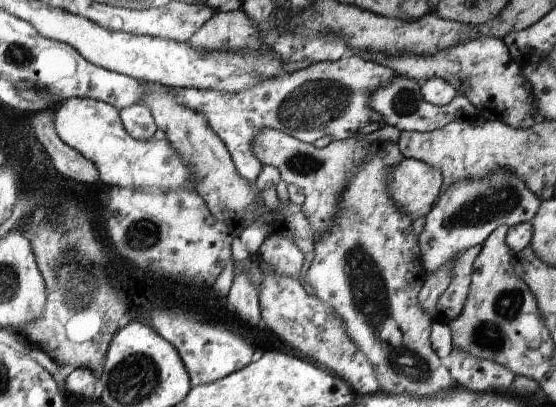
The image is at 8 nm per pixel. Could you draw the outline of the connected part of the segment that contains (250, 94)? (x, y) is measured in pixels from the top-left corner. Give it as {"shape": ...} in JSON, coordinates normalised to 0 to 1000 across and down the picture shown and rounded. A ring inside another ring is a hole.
{"shape":[[[628,128],[608,150],[572,152],[531,177],[489,187],[428,229],[320,211],[306,214],[304,224],[315,231],[320,256],[369,287],[406,351],[426,423],[457,447],[473,408],[457,373],[457,342],[469,317],[502,319],[552,354],[583,334],[599,344],[658,334],[696,307],[691,285],[667,260],[667,238],[716,187],[701,162]]]}

